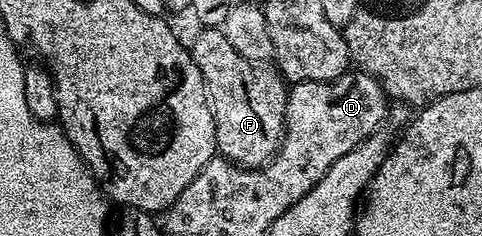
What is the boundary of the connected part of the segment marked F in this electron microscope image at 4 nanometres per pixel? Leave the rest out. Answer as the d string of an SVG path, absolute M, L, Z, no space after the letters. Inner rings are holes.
M203 28L198 32L200 34L189 42L189 49L207 86L211 111L215 113L215 144L218 153L237 166L262 168L279 153L283 144L288 83L270 65L245 60L245 56L237 52L237 48L229 44L229 40L225 40L222 29Z

